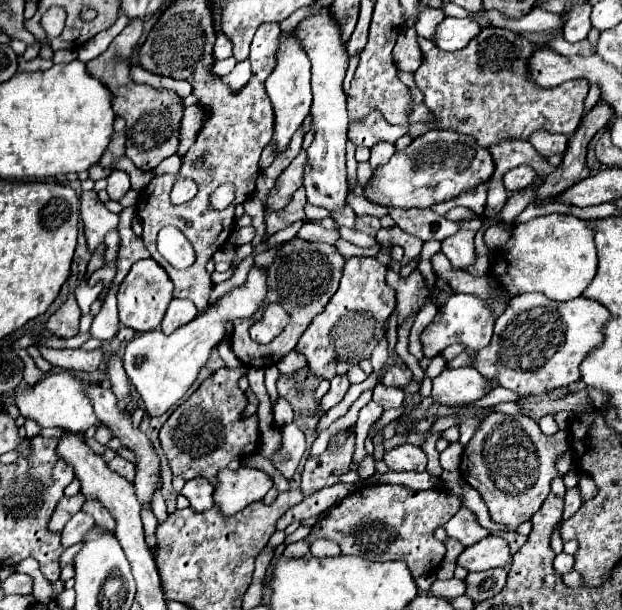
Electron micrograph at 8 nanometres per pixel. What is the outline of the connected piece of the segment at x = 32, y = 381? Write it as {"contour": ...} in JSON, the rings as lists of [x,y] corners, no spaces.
{"contour":[[[19,350],[17,352],[21,358],[23,358],[24,362],[24,371],[23,371],[23,379],[27,386],[34,386],[39,380],[42,379],[44,372],[37,368],[35,362],[33,362],[33,358],[25,352],[25,350]]]}

